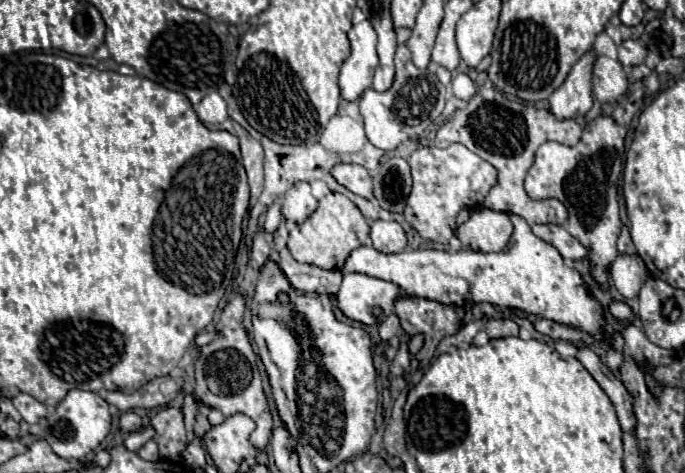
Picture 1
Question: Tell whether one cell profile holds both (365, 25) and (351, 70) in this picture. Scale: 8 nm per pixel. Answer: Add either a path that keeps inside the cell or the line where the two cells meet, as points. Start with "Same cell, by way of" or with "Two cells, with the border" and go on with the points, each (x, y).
Same cell, by way of (360, 72)

